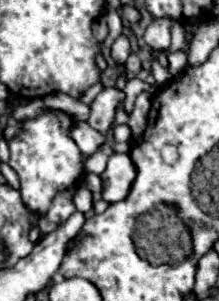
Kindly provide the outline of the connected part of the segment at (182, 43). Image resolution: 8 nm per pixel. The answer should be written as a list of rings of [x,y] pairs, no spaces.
[[[178,22],[172,26],[172,44],[170,44],[168,52],[176,52],[176,50],[188,50],[186,32],[184,32],[184,28]]]

